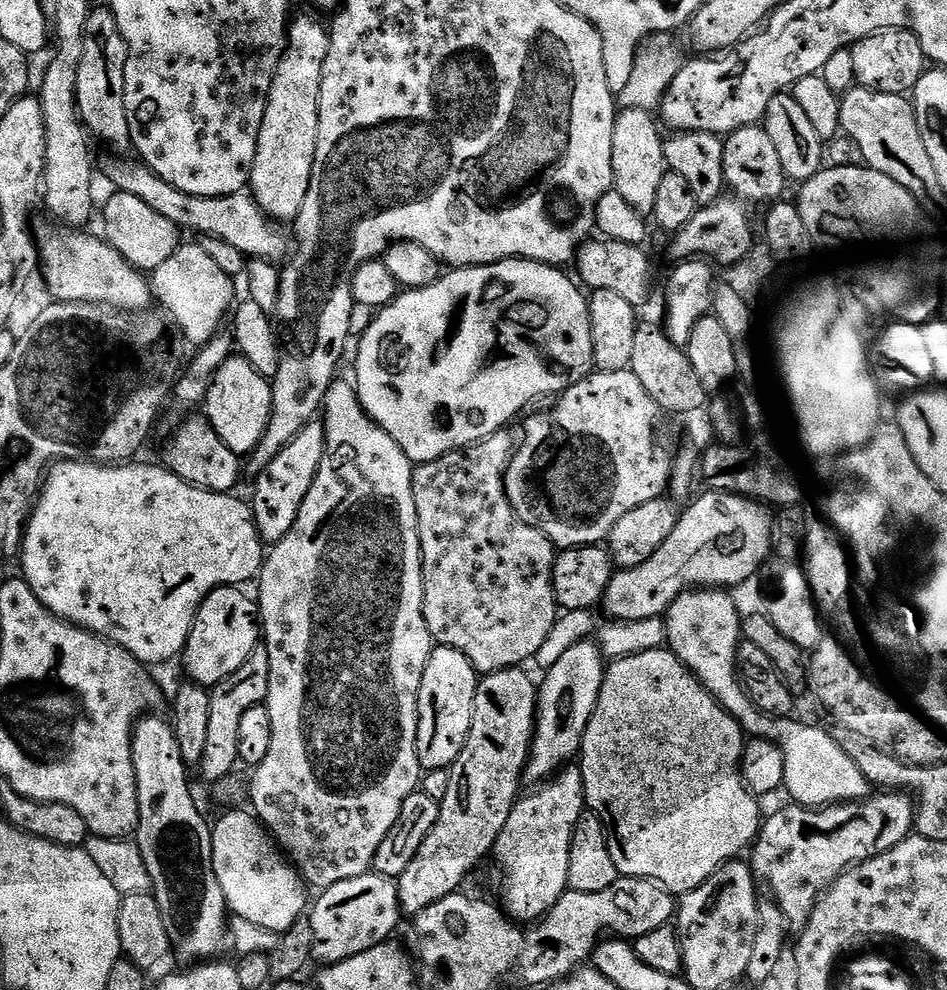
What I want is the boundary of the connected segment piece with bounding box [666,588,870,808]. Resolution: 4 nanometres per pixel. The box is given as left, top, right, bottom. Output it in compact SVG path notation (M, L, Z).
M705 588L703 590L689 590L680 595L669 606L666 613L666 644L685 666L700 680L700 685L740 723L740 727L752 738L763 738L772 741L780 747L782 762L784 763L783 791L793 796L797 805L806 808L826 808L837 804L859 802L869 795L868 779L858 770L855 759L847 756L831 736L820 728L807 728L799 724L796 718L773 718L760 711L748 698L744 690L741 677L736 667L736 649L742 643L742 616L736 613L736 604L729 593L724 590Z

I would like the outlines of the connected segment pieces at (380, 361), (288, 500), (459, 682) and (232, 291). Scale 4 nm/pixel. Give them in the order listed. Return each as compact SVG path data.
M509 258L493 260L490 264L470 264L456 266L445 271L432 284L423 284L420 288L408 288L401 291L396 299L381 307L373 315L364 337L360 340L360 349L356 352L356 380L354 386L364 406L364 411L388 431L402 446L413 465L434 462L448 452L456 452L467 444L478 442L490 434L509 427L508 423L539 396L548 396L551 392L564 394L593 371L594 346L592 345L592 315L588 309L589 297L580 293L581 285L567 276L567 271L551 264L541 264L539 260L521 260Z
M313 422L307 424L298 435L292 439L278 455L264 467L263 472L255 477L256 493L250 497L250 503L256 513L263 539L269 545L274 546L285 536L290 534L294 522L300 513L300 507L306 502L306 496L310 494L310 486L314 486L314 480L318 474L325 456L328 454L328 430L323 423Z
M437 647L432 653L428 669L424 675L427 691L432 691L432 708L436 717L432 720L432 741L423 753L422 760L429 769L448 768L462 754L468 741L478 673L472 660L453 648Z
M181 243L177 252L170 254L162 266L155 268L154 288L159 295L160 292L164 295L174 324L176 319L185 338L195 346L203 346L214 339L221 331L220 323L229 319L234 308L232 299L236 296L236 288L227 270L200 244Z

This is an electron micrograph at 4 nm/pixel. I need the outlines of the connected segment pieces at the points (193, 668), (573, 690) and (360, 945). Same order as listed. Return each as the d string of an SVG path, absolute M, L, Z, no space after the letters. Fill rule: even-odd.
M240 586L215 588L204 600L188 645L184 647L182 660L188 663L188 672L193 681L205 686L223 685L231 681L232 675L258 650L256 643L262 640L262 617L258 604L244 593Z
M585 638L570 646L570 650L543 673L544 681L541 679L538 684L536 731L532 734L528 766L523 774L525 781L547 781L571 761L568 759L572 755L575 757L581 751L586 726L598 706L605 671L606 657L600 651L599 643Z
M369 870L365 872L363 876L359 876L358 878L346 878L346 882L338 882L334 886L325 888L319 893L319 895L320 897L318 897L317 900L315 897L314 903L311 905L310 919L312 921L312 929L314 930L314 946L312 947L312 959L317 965L320 966L337 964L338 962L342 962L346 958L354 958L358 954L362 954L363 952L365 952L366 950L370 950L374 946L385 943L385 941L387 941L389 937L391 937L388 935L390 935L391 932L399 926L400 920L402 921L402 913L400 910L399 883L397 883L397 881L391 876L381 876L380 873L375 870Z

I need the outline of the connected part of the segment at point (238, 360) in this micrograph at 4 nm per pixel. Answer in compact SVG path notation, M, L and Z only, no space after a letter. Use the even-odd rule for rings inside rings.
M243 354L229 356L216 371L206 397L206 416L212 429L220 435L220 441L230 446L230 450L238 454L251 454L262 442L273 414L272 386L273 381Z

